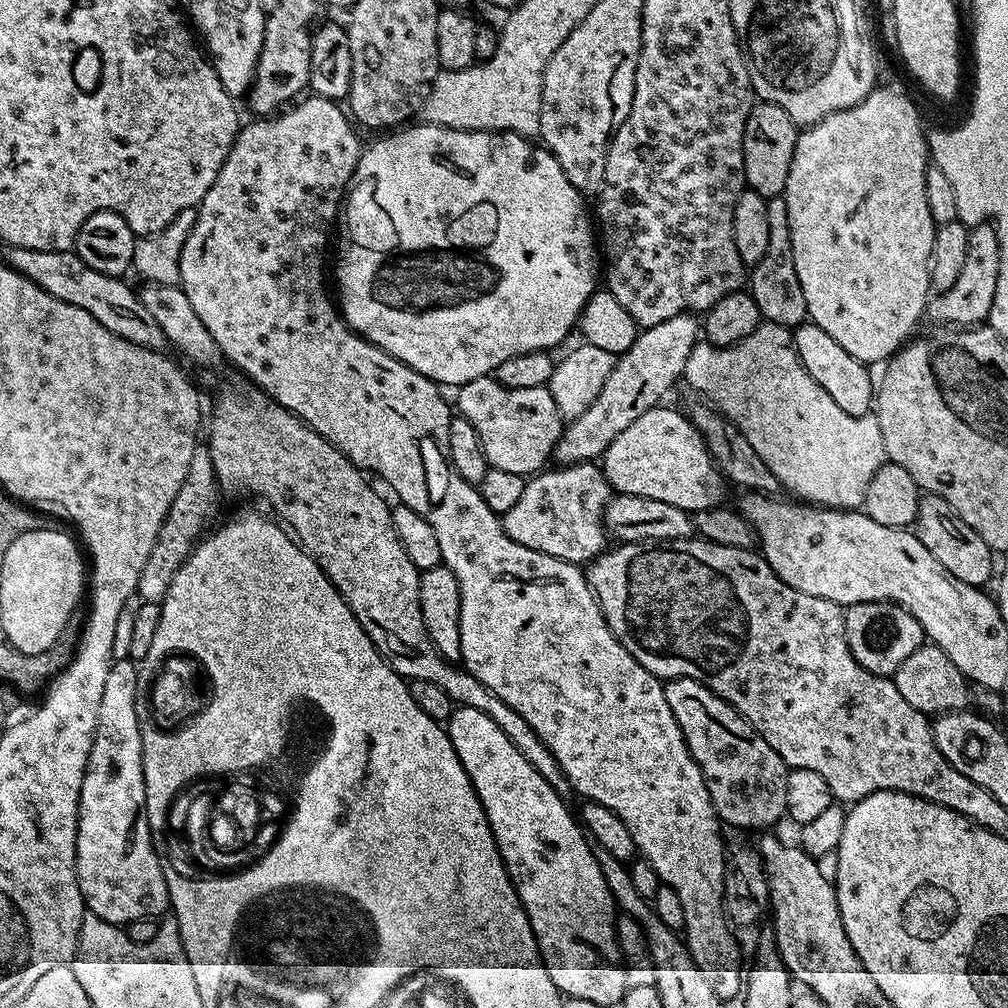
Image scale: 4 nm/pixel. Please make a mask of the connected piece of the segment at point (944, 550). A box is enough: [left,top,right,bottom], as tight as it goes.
[914,494,993,588]

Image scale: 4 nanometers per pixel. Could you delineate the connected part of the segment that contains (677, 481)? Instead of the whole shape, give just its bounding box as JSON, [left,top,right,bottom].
[602,406,725,514]

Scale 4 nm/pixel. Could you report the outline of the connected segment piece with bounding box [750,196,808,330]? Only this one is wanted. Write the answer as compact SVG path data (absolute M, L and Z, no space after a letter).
M773 196L768 200L766 215L770 221L770 246L766 246L766 254L762 254L762 262L751 265L750 291L754 302L758 302L761 317L767 323L795 330L808 320L808 311L806 297L802 295L802 282L798 282L798 270L794 270L790 218L786 214L786 202L783 196Z

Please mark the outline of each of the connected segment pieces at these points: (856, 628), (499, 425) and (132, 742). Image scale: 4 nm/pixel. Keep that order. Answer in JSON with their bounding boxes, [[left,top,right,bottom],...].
[[844,600,926,677],[454,376,562,478],[76,659,170,926]]

